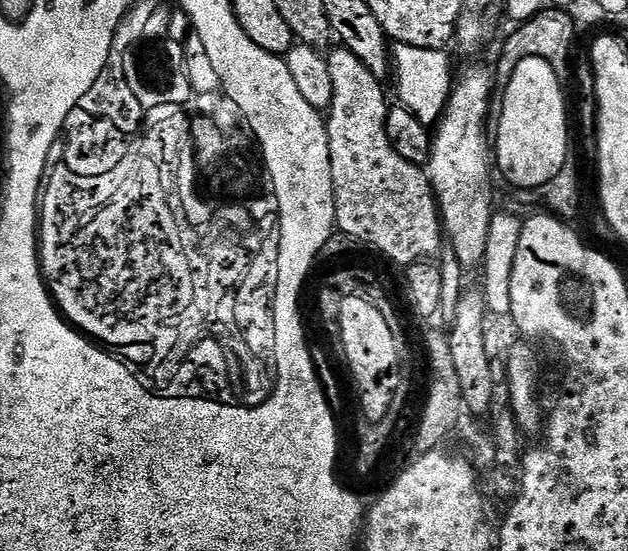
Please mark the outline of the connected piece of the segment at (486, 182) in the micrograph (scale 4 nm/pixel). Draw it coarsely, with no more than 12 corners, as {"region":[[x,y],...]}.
{"region":[[467,69],[425,169],[464,271],[493,216],[493,73]]}

